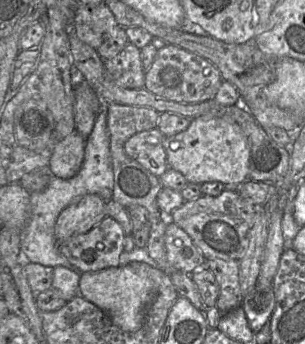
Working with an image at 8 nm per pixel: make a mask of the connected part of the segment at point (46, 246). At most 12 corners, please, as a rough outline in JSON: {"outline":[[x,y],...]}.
{"outline":[[101,107],[83,163],[31,193],[21,260],[78,271],[58,249],[57,218],[87,194],[112,198],[107,112]]}

